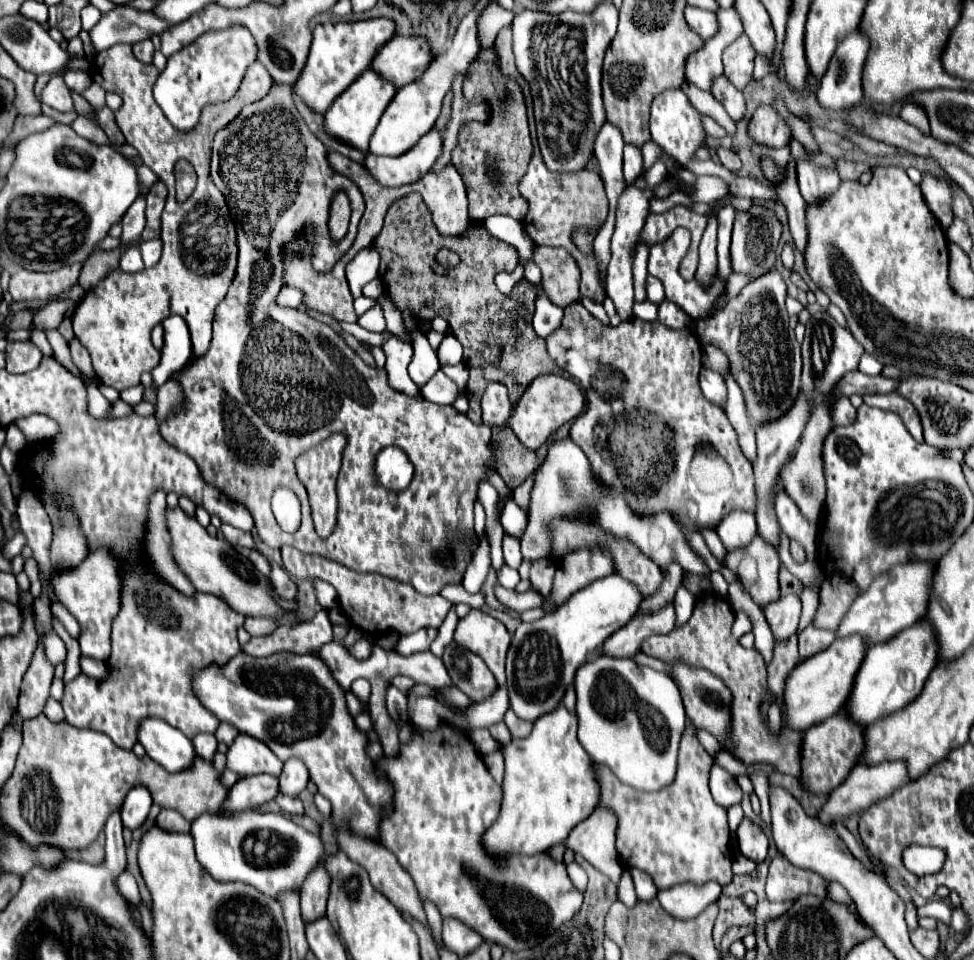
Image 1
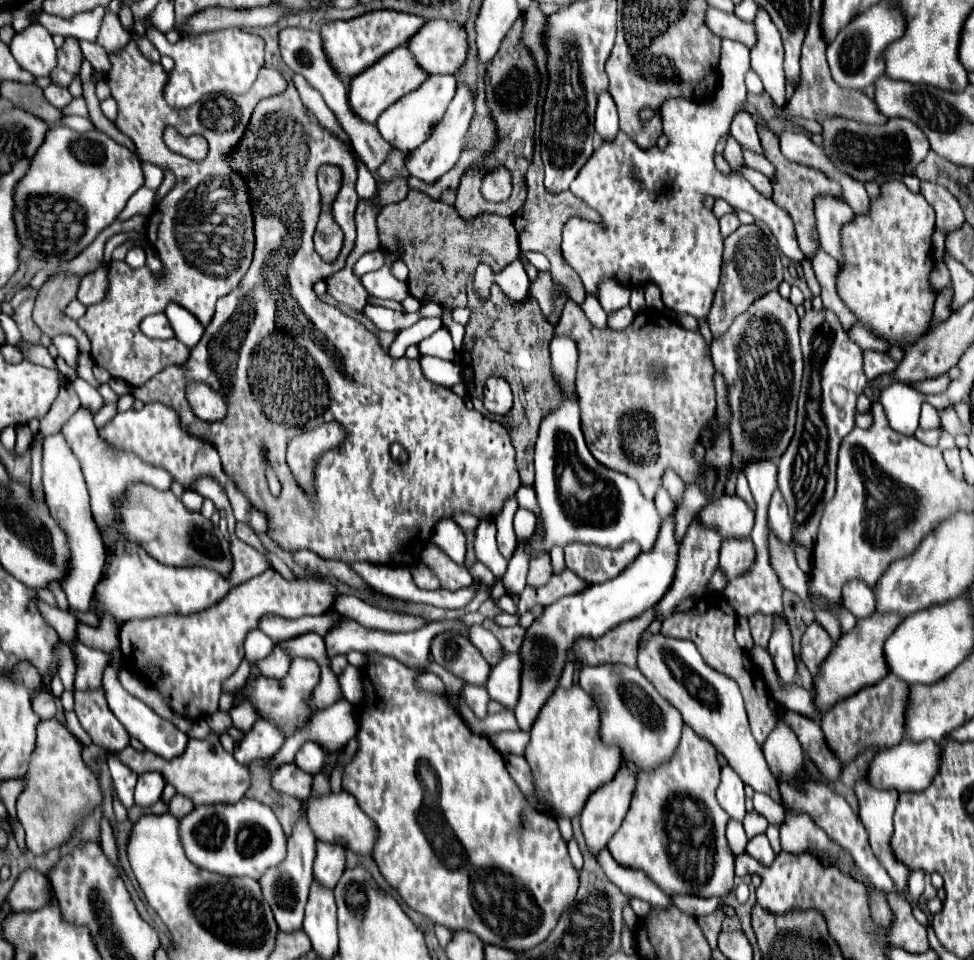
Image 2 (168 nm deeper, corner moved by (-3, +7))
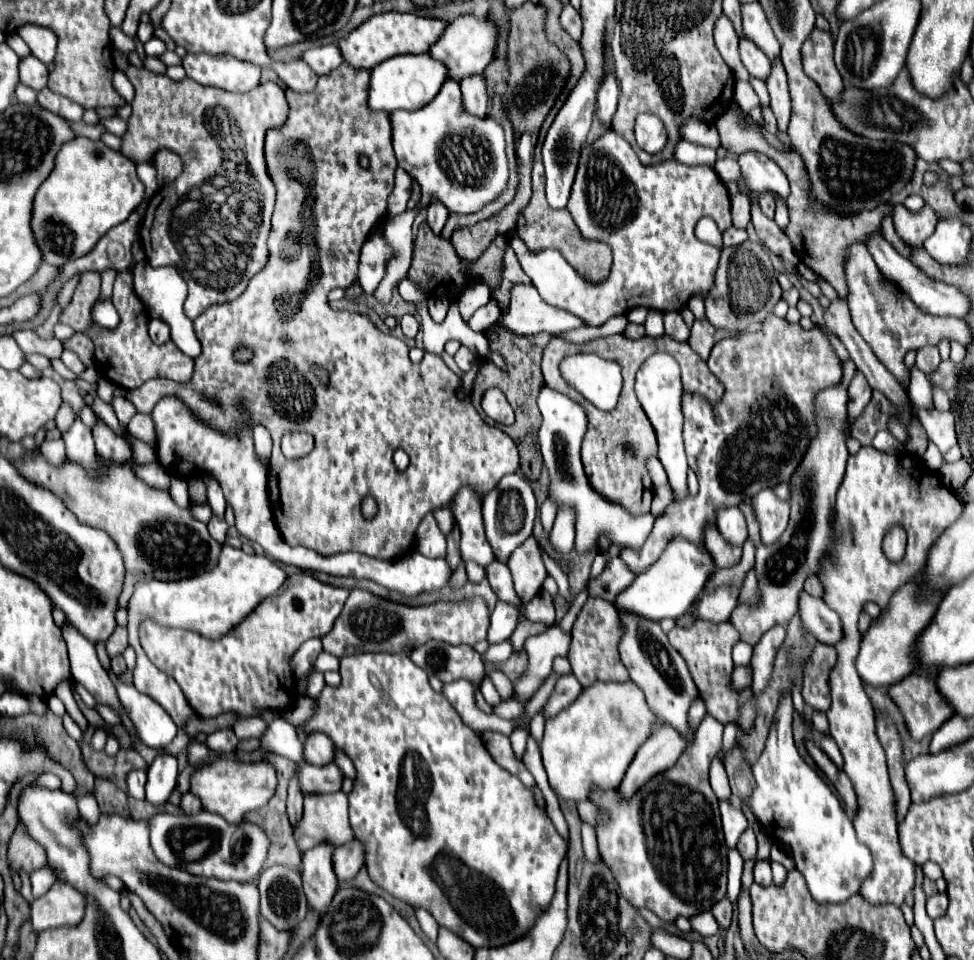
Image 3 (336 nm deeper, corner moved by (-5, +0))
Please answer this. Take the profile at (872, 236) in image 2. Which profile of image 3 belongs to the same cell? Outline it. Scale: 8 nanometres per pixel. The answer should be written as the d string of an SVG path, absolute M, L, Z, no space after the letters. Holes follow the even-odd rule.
M904 205L894 207L896 233L910 245L920 247L936 227L936 213L926 205L920 213L908 211Z

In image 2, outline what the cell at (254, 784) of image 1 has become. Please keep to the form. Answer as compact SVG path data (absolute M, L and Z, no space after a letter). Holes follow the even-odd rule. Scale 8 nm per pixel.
M282 764L280 768L274 770L270 784L280 794L288 794L288 796L294 796L298 800L304 800L310 794L312 776L298 770L294 764Z

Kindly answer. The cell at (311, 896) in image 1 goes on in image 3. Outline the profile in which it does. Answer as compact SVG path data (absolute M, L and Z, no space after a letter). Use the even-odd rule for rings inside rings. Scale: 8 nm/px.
M354 839L352 843L336 847L334 871L338 875L338 881L354 879L362 867L364 867L364 847L358 839Z

